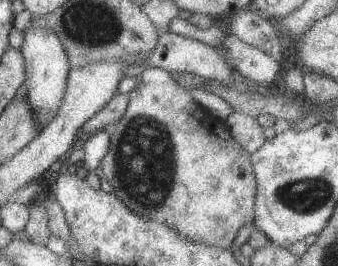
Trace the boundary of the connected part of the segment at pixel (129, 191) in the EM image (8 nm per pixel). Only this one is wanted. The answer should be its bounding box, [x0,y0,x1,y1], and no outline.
[95,68,256,249]

